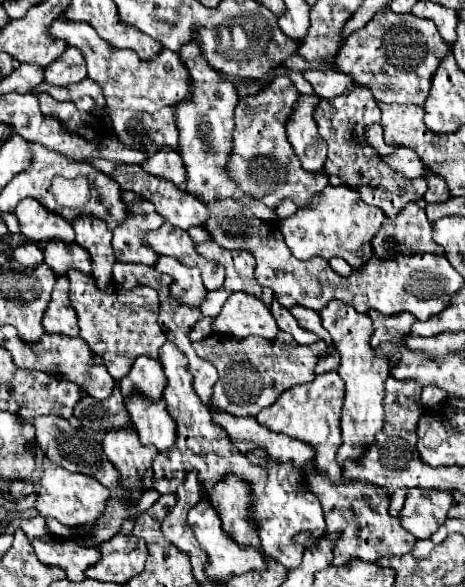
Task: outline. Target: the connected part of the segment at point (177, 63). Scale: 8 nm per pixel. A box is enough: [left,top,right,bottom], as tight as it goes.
[50,20,192,112]

